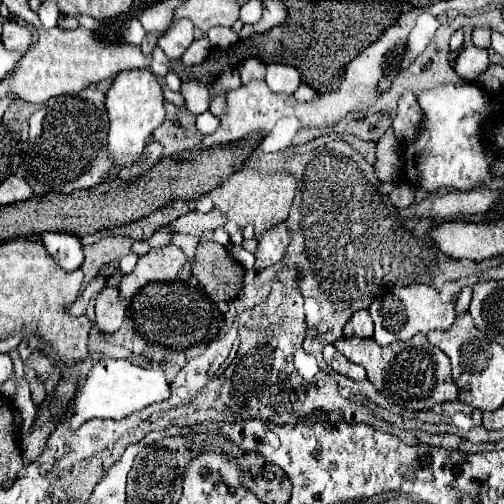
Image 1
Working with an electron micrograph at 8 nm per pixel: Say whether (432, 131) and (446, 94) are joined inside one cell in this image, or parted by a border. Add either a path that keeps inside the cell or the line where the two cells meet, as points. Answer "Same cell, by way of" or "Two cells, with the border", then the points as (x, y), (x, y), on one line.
Same cell, by way of (432, 113)

